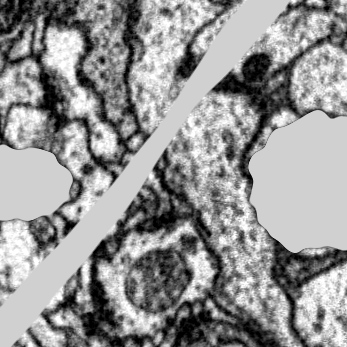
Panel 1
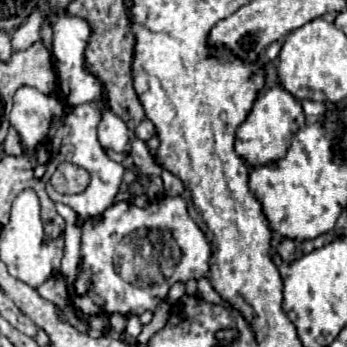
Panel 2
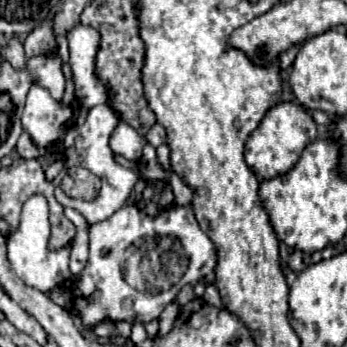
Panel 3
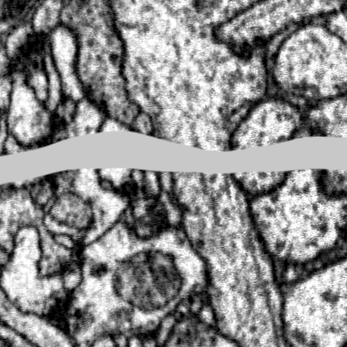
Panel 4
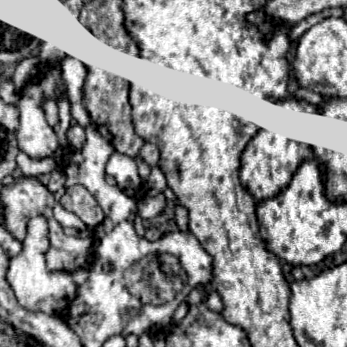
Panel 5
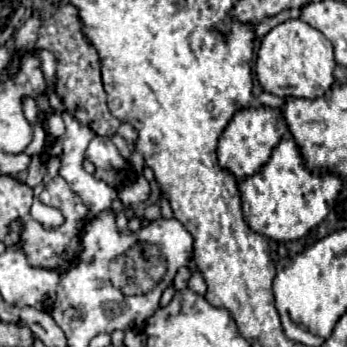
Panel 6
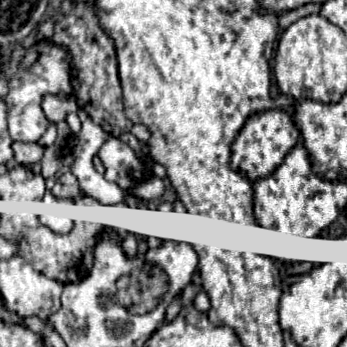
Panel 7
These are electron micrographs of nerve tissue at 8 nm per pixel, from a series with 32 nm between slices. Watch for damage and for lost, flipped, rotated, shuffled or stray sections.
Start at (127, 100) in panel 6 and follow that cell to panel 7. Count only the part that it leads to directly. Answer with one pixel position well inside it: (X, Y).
(195, 50)

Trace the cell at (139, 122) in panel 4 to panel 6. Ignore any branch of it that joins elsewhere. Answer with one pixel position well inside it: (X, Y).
(126, 131)

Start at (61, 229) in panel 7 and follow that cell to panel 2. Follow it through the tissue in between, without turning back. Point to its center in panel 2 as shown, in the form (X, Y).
(76, 143)

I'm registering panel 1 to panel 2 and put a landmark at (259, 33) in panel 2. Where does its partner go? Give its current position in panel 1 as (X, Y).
(267, 57)

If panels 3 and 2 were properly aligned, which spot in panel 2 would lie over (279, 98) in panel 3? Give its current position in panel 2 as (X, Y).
(267, 88)

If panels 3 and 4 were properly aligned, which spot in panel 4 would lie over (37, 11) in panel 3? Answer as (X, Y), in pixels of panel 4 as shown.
(17, 8)

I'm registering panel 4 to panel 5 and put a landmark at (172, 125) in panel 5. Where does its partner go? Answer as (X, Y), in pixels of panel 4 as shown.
(164, 100)

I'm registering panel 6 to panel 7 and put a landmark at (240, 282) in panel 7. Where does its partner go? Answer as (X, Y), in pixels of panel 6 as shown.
(233, 262)

